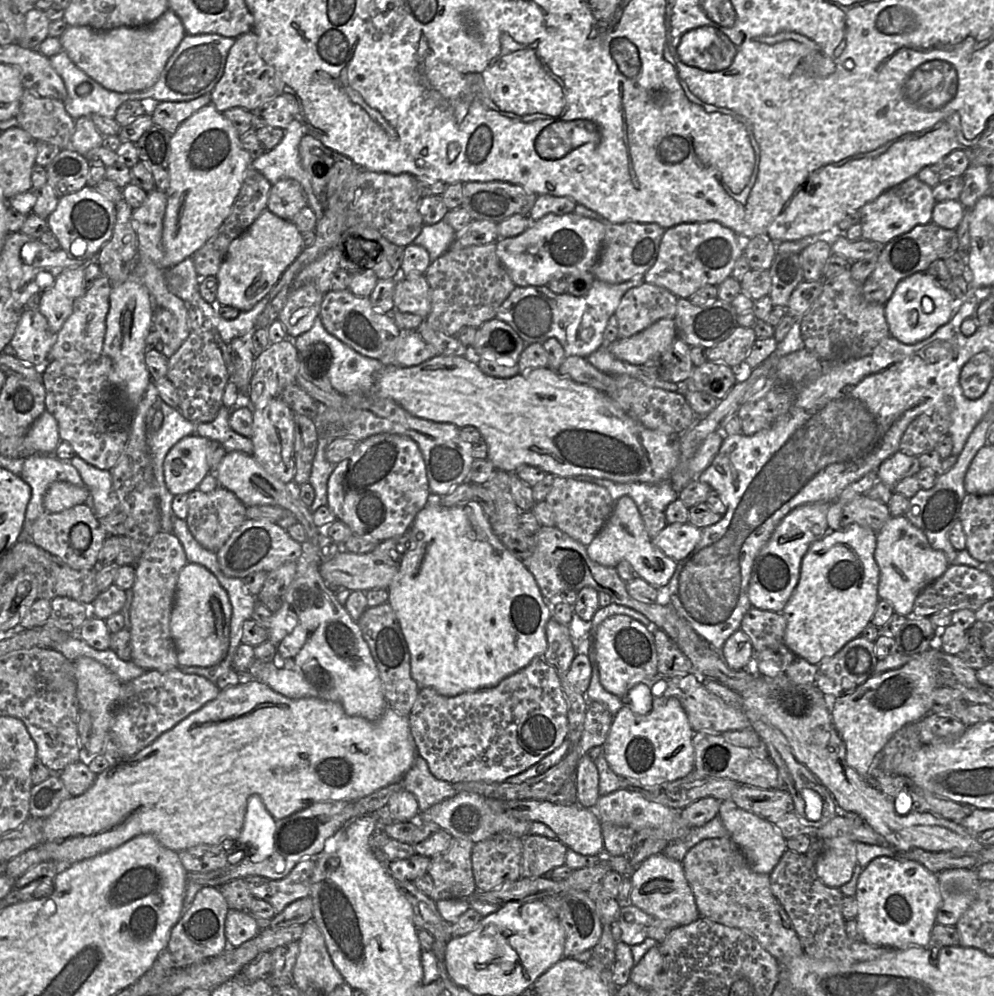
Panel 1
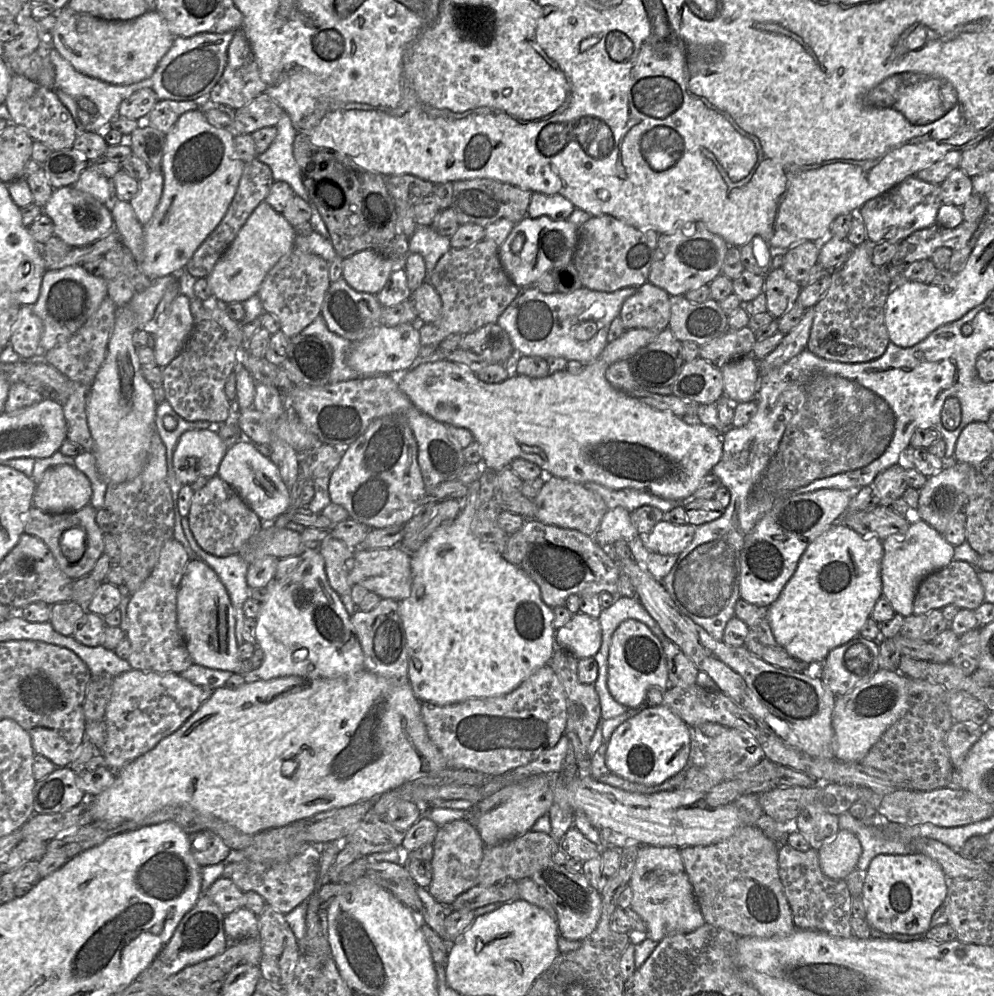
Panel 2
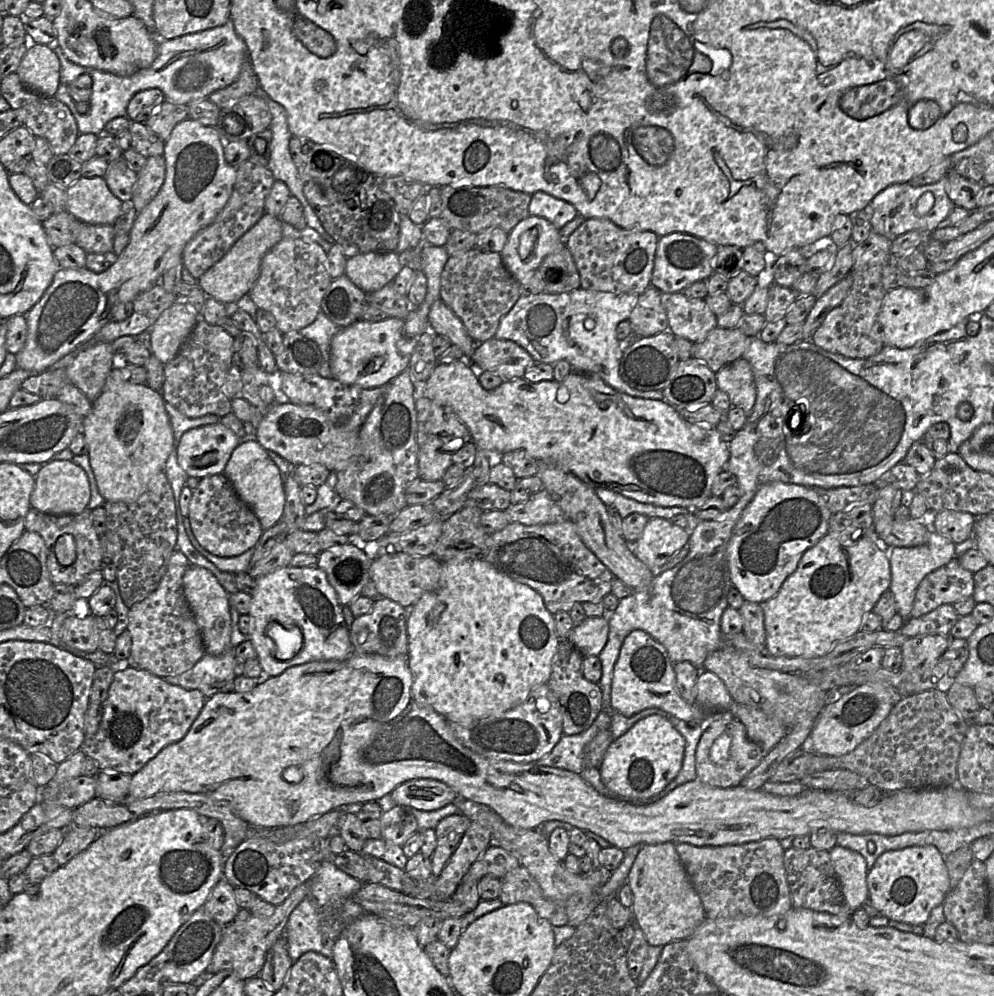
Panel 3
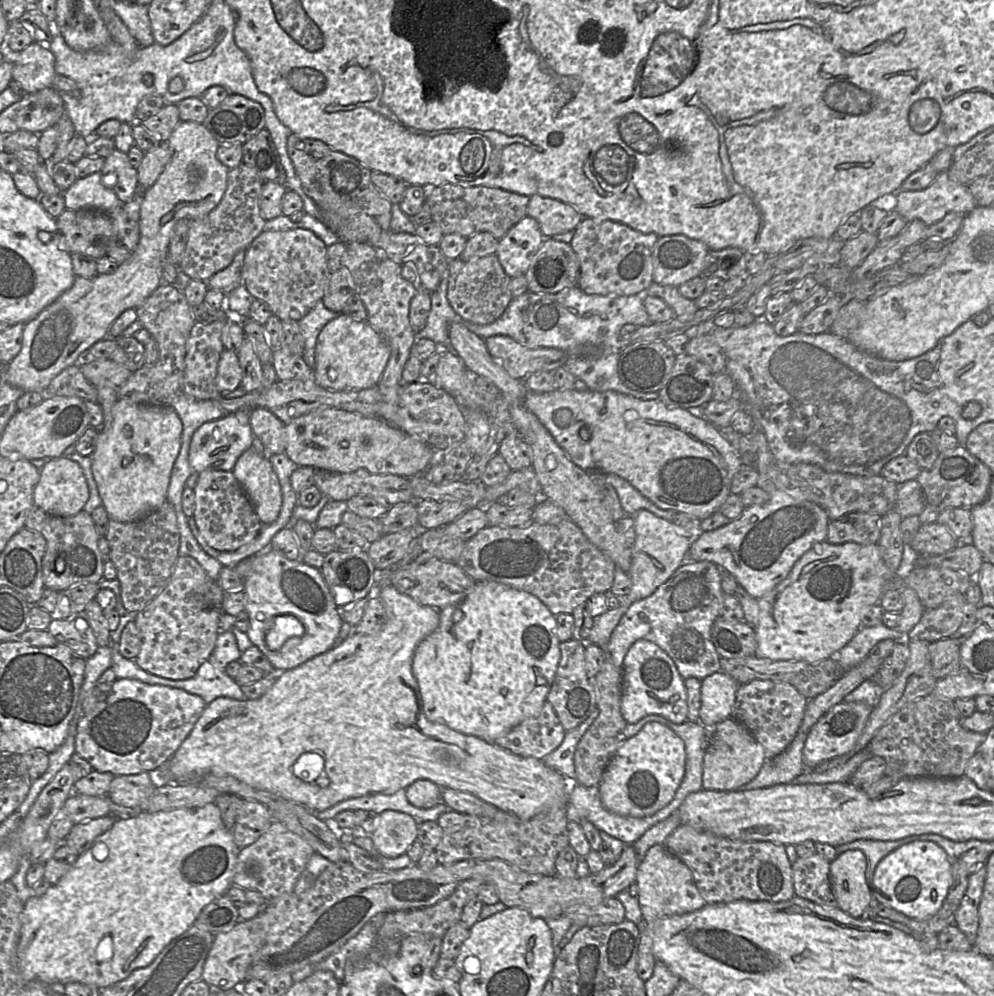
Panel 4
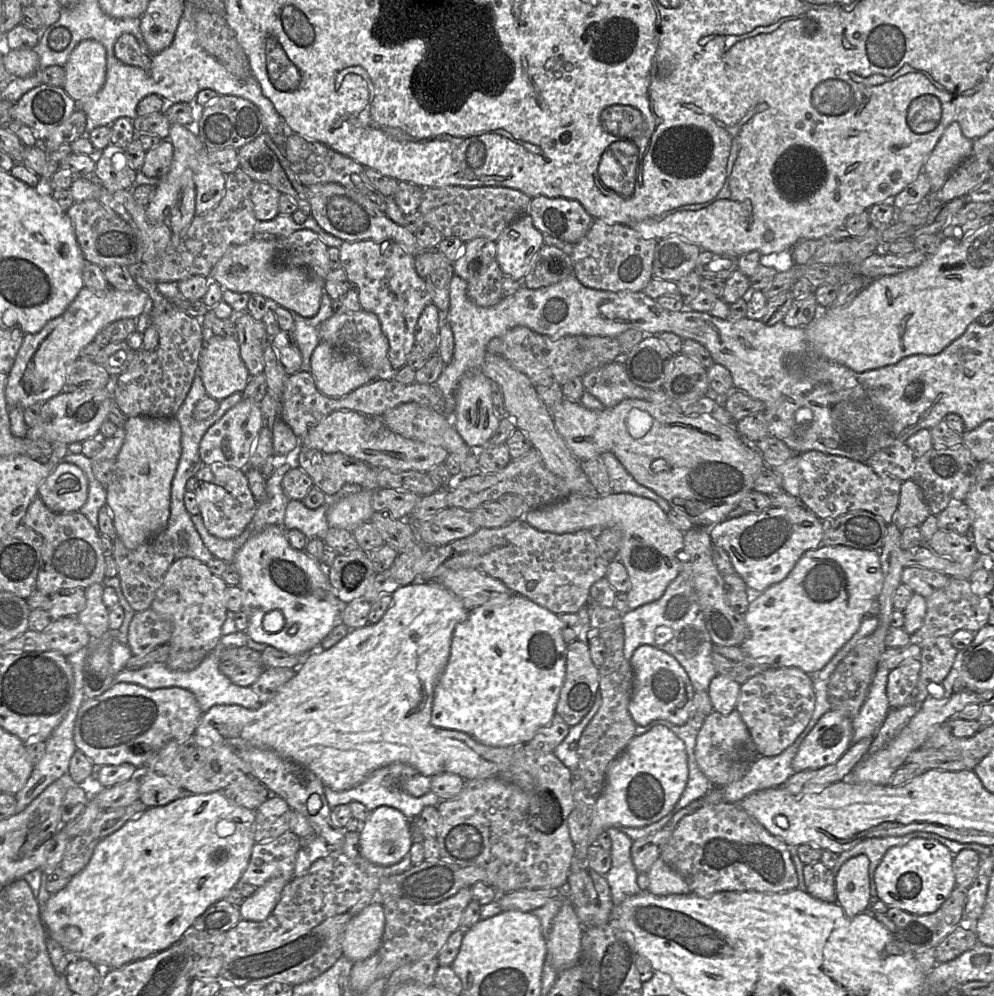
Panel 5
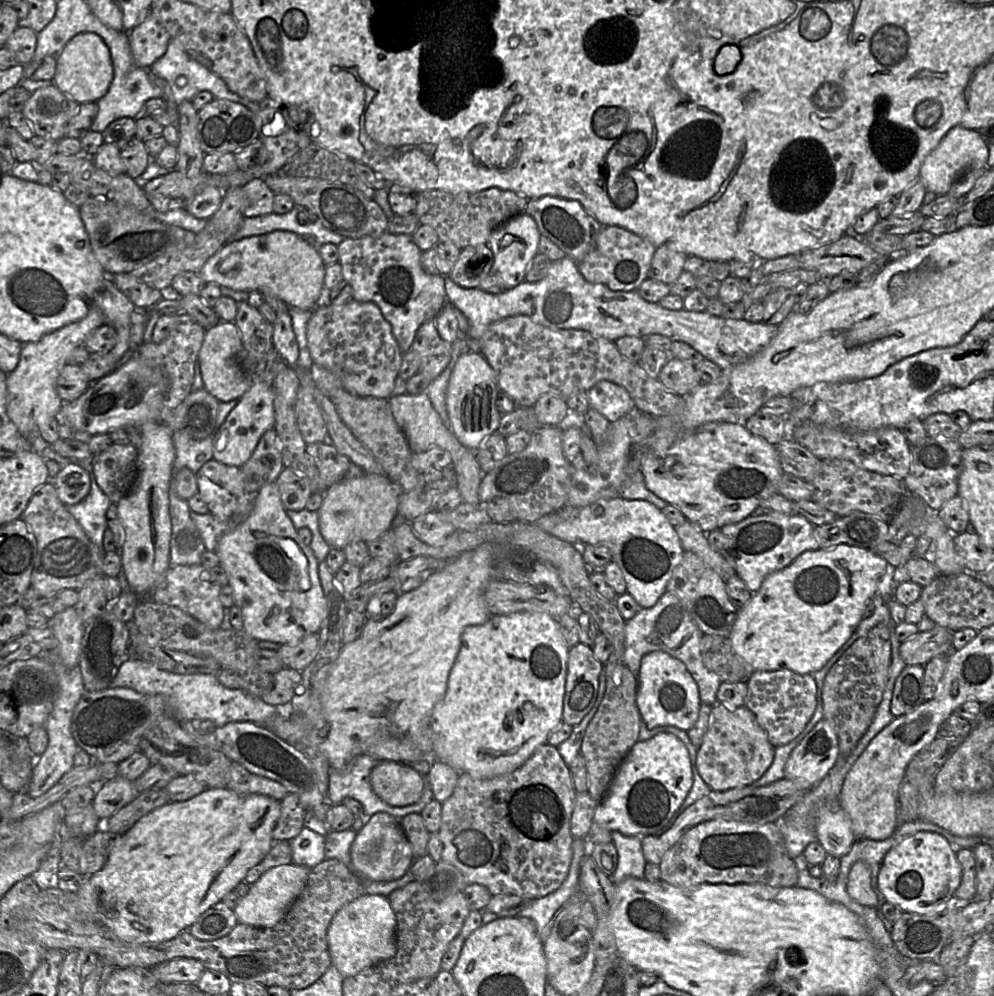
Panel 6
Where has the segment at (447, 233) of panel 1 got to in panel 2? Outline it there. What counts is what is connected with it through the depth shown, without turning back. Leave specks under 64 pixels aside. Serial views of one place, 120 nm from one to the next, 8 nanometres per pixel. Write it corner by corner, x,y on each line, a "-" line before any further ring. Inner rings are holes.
431,225
417,226
414,234
409,238
409,252
419,253
424,258
427,282
439,259
450,248
450,238
439,234

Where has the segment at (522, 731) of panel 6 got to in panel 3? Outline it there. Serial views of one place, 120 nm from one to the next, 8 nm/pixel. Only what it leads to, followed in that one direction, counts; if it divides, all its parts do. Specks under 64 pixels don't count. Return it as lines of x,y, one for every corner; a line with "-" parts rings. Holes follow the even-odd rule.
480,557
465,560
451,559
442,562
439,587
435,591
424,593
409,608
406,626
408,634
407,664
413,677
412,696
416,702
427,705
449,723
472,723
477,719
499,715
524,702
534,687
547,683
549,680
552,663
561,640
555,632
554,616
546,609
542,596
526,584
517,582
497,570

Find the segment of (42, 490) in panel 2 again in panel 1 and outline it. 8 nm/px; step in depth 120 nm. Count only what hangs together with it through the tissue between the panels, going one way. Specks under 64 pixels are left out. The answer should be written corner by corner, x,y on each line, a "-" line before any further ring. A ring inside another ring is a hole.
56,481
46,491
43,505
46,512
57,513
79,504
85,504
89,495
87,487
76,486
66,481

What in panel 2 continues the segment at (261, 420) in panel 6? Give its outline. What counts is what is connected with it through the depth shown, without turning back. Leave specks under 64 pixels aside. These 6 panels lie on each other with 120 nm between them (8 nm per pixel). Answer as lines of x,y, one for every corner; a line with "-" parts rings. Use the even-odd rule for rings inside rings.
195,429
184,432
173,455
174,472
182,485
190,485
198,478
217,475
228,447
216,429

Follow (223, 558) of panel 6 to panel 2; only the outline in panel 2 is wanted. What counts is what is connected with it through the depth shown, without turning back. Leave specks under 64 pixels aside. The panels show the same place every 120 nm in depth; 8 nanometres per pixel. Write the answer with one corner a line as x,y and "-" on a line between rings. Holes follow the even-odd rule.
306,549
300,565
284,579
273,579
266,587
267,594
260,602
256,619
256,646
264,653
262,664
255,670
241,674
247,682
268,681
279,677
299,676
308,679
336,678
364,668
364,653
354,632
351,615
340,595
328,583
325,563
319,549

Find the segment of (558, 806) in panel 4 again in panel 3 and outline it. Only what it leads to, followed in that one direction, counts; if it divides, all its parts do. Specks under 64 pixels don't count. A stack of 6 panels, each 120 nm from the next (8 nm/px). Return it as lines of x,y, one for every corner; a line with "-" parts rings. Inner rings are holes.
462,814
443,818
435,828
437,846
431,857
432,877
437,878
456,851
471,820

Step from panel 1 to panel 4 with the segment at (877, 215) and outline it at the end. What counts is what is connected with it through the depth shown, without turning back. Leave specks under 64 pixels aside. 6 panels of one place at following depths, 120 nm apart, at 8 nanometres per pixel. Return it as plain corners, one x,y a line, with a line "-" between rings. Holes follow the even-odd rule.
948,171
940,172
931,185
923,190
898,190
894,197
894,210
897,213
908,222
919,219
928,226
950,212
967,214
977,207
968,185
951,180

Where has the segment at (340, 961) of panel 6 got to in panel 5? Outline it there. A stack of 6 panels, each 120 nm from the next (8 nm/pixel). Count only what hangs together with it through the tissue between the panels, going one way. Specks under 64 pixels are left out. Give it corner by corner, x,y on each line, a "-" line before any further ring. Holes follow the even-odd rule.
383,905
367,906
347,924
342,938
342,955
353,963
369,958
381,945
384,927

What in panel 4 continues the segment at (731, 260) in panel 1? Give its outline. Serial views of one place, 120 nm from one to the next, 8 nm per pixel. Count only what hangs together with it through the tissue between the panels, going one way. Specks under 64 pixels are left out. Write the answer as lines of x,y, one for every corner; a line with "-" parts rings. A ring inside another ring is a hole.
683,234
660,236
653,250
653,282
679,287
702,274
709,248

